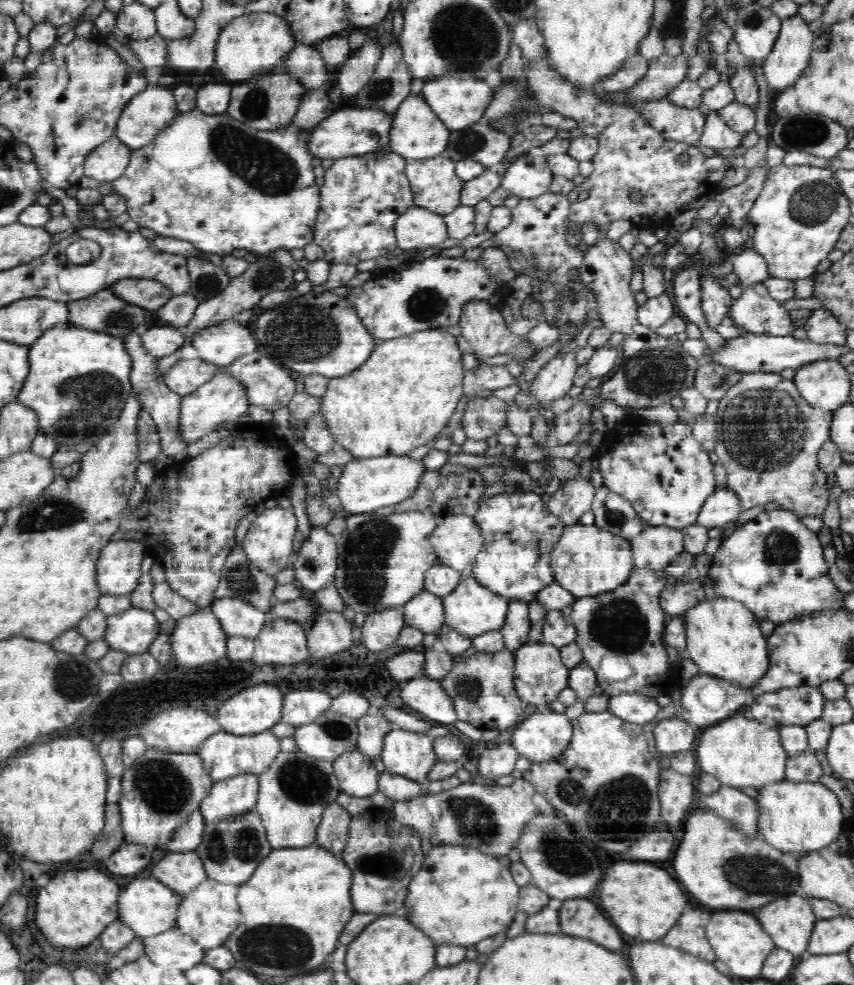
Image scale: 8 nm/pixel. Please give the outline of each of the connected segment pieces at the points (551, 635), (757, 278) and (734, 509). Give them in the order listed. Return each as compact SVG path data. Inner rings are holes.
M558 610L547 612L547 616L542 622L542 634L544 644L559 649L571 645L577 639L576 627L567 616L562 615Z
M751 246L736 255L733 269L742 288L752 288L770 277L768 263Z
M717 489L704 502L697 523L706 529L722 527L726 522L736 521L743 509L739 498L729 489Z

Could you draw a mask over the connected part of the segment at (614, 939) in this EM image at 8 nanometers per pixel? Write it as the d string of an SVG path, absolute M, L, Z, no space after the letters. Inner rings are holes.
M580 898L563 901L558 918L561 932L566 936L588 938L608 950L624 948L624 936L592 900Z

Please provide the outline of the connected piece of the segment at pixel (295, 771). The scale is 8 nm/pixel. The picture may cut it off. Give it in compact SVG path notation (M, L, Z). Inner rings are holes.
M297 750L292 753L280 751L270 763L270 766L260 774L260 788L256 811L263 820L267 839L273 849L308 847L316 844L318 826L320 826L323 814L331 803L336 803L336 798L342 793L342 787L333 763L314 758Z

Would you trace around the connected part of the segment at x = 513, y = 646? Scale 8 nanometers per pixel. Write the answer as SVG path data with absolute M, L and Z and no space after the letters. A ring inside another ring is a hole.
M511 602L508 618L504 628L501 630L506 649L516 654L529 642L529 634L533 624L528 618L527 605Z

